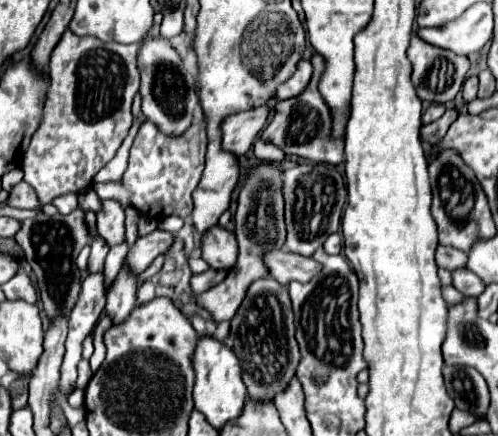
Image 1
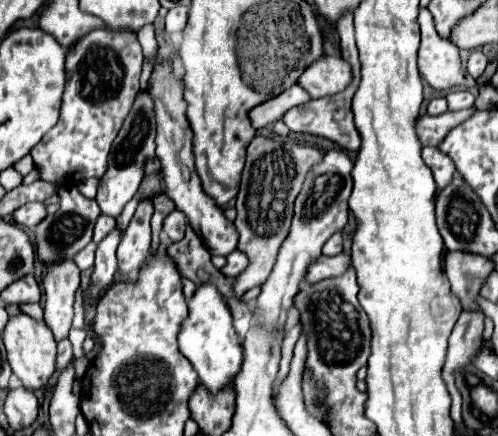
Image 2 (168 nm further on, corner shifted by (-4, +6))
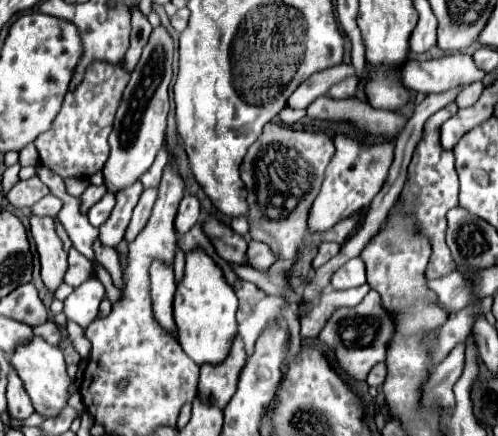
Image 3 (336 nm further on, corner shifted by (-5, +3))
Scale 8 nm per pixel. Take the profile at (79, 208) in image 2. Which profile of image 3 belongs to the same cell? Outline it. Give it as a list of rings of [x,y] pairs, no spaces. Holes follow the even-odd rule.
[[[89,185],[85,189],[85,193],[79,197],[79,211],[81,215],[87,215],[87,211],[107,193],[107,189],[101,185],[101,187],[95,187],[95,185]]]

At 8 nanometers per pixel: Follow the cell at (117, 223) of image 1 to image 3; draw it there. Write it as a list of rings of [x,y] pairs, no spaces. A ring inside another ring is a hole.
[[[153,29],[149,43],[143,49],[143,55],[137,67],[131,73],[131,81],[123,93],[121,107],[115,117],[115,129],[109,135],[109,159],[103,167],[105,187],[109,193],[117,193],[123,187],[133,185],[141,179],[143,173],[153,165],[157,153],[165,145],[165,125],[169,111],[169,81],[171,81],[171,61],[173,61],[173,39],[163,29]]]

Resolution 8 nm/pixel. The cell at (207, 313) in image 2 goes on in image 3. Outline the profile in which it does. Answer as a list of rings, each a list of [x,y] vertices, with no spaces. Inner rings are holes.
[[[185,255],[185,277],[175,291],[173,317],[177,323],[177,341],[197,365],[221,365],[237,337],[237,295],[227,285],[221,269],[207,255]]]

